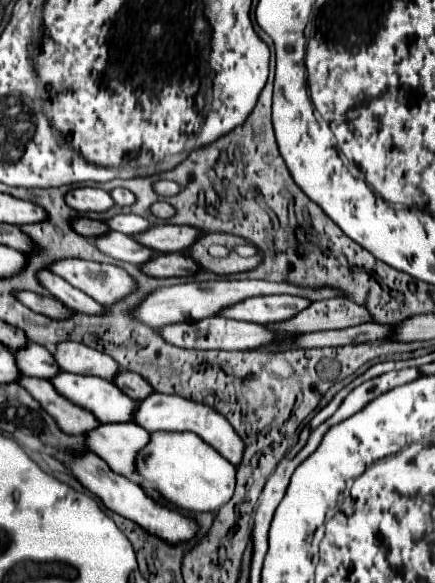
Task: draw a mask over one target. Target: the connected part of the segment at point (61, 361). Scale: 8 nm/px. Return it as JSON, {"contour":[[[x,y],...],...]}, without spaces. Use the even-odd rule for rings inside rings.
{"contour":[[[75,341],[57,343],[57,351],[53,353],[53,357],[59,369],[69,373],[97,375],[103,379],[111,379],[119,371],[119,365],[109,355]]]}

